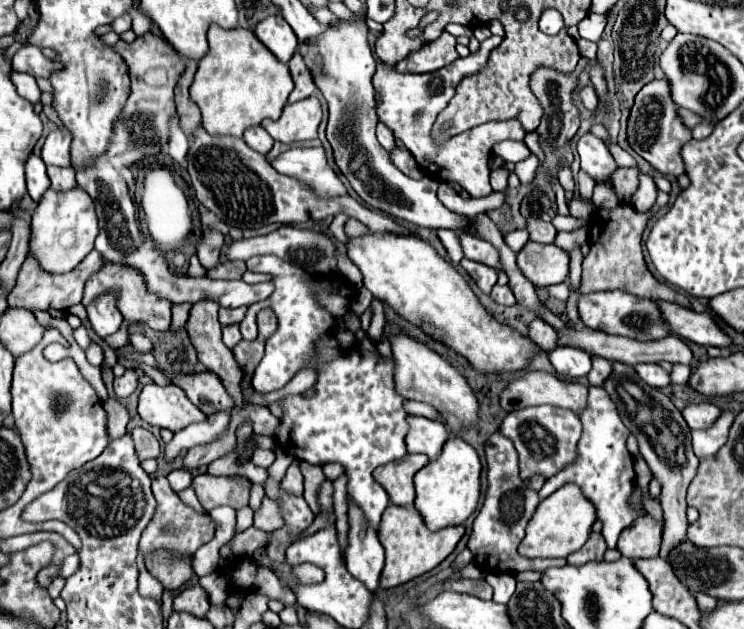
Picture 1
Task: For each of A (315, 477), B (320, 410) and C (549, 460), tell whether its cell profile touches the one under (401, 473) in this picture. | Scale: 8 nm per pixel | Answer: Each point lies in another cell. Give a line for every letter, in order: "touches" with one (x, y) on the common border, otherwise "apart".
A: apart
B: touches (378, 482)
C: apart

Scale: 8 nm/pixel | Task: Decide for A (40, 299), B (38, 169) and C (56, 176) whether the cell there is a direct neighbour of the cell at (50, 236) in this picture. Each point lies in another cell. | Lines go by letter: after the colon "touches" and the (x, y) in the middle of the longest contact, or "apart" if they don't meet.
A: touches (57, 273)
B: touches (43, 194)
C: touches (62, 191)

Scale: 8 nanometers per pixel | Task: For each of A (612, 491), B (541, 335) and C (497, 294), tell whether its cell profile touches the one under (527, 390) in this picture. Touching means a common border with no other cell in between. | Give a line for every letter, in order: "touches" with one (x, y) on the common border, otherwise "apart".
A: touches (587, 401)
B: apart
C: apart

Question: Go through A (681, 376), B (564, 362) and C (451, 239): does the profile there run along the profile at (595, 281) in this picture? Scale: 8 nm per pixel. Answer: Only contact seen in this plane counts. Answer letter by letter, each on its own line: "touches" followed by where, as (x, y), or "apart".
A: apart
B: apart
C: apart

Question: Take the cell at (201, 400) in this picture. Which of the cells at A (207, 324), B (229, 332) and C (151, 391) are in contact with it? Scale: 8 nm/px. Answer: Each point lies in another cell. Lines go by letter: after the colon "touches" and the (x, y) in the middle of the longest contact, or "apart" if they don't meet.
A: touches (224, 386)
B: apart
C: touches (190, 400)

